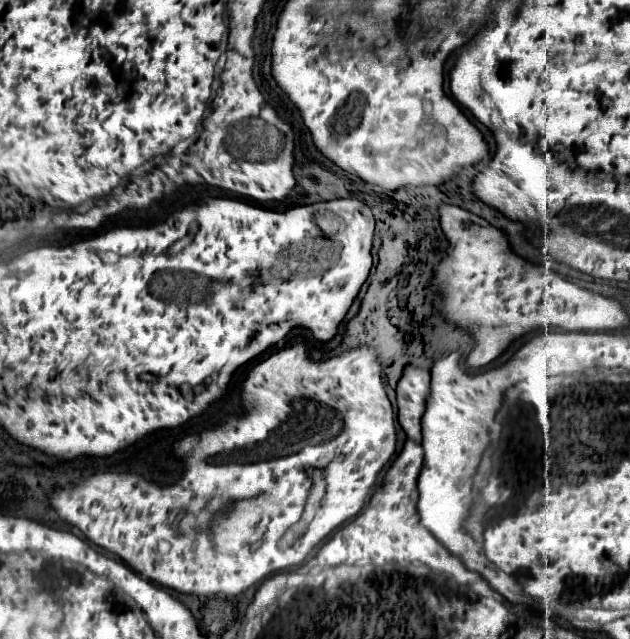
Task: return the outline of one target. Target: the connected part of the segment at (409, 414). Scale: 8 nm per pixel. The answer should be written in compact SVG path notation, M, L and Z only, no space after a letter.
M406 366L402 378L396 386L396 402L398 402L398 422L408 434L408 438L420 442L420 414L424 412L424 398L428 396L428 370Z

